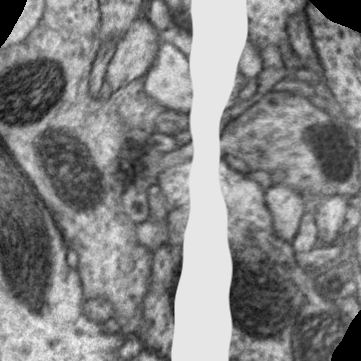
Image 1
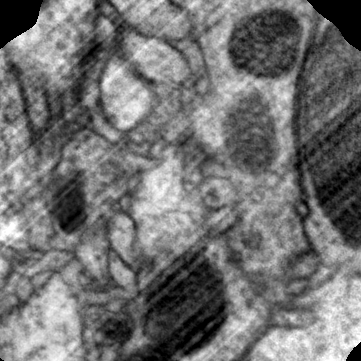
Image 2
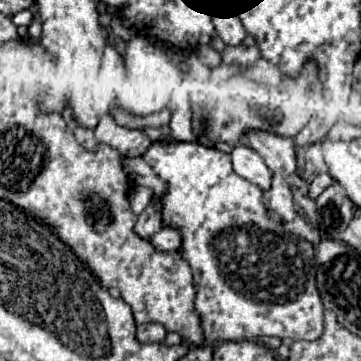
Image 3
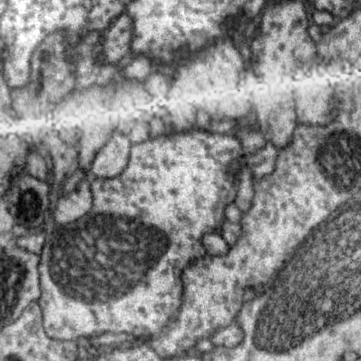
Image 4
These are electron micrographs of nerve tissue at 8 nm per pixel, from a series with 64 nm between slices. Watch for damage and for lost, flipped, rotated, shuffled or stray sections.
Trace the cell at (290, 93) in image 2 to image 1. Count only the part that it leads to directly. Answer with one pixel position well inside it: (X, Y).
(70, 149)

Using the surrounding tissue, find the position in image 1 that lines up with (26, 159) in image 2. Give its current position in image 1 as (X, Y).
(348, 94)

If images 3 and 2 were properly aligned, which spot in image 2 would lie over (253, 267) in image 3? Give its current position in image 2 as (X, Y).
(195, 300)

